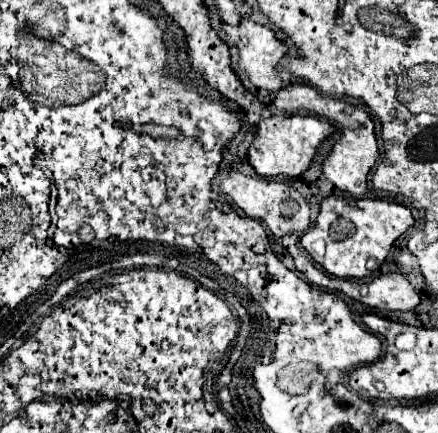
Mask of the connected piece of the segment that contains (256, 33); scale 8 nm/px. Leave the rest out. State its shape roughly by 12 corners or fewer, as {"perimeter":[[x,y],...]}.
{"perimeter":[[240,20],[240,68],[256,88],[278,92],[286,54],[270,28]]}

